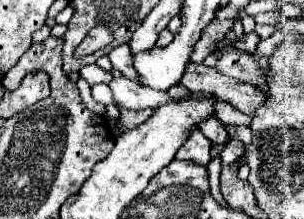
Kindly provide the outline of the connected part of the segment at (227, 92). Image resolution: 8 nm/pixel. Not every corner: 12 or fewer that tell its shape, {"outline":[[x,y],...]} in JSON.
{"outline":[[187,65],[181,85],[203,91],[247,115],[267,97],[215,67]]}

